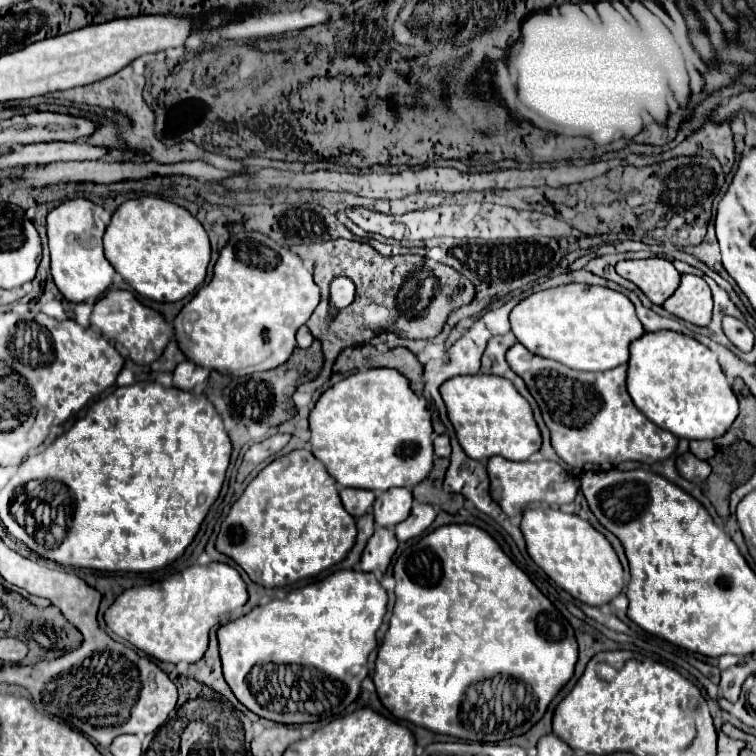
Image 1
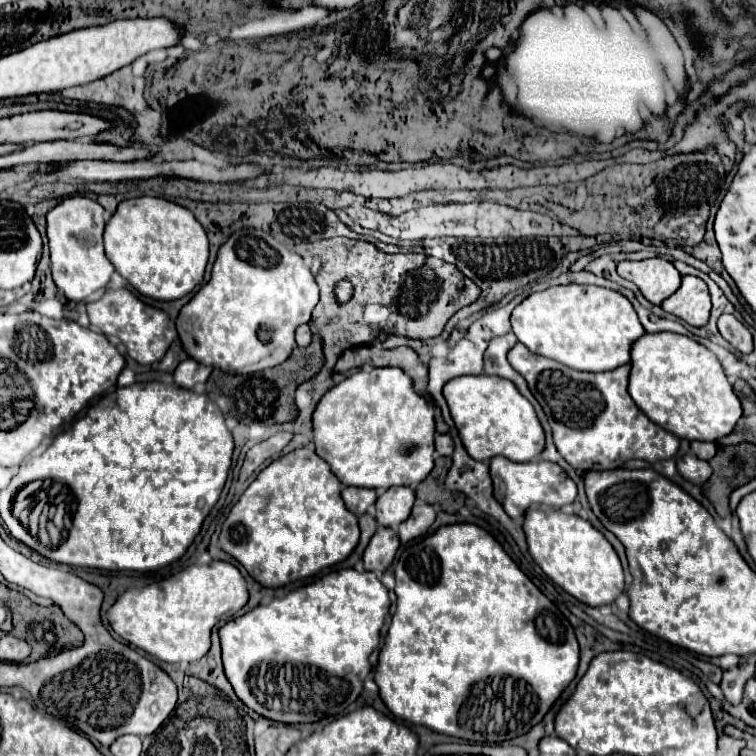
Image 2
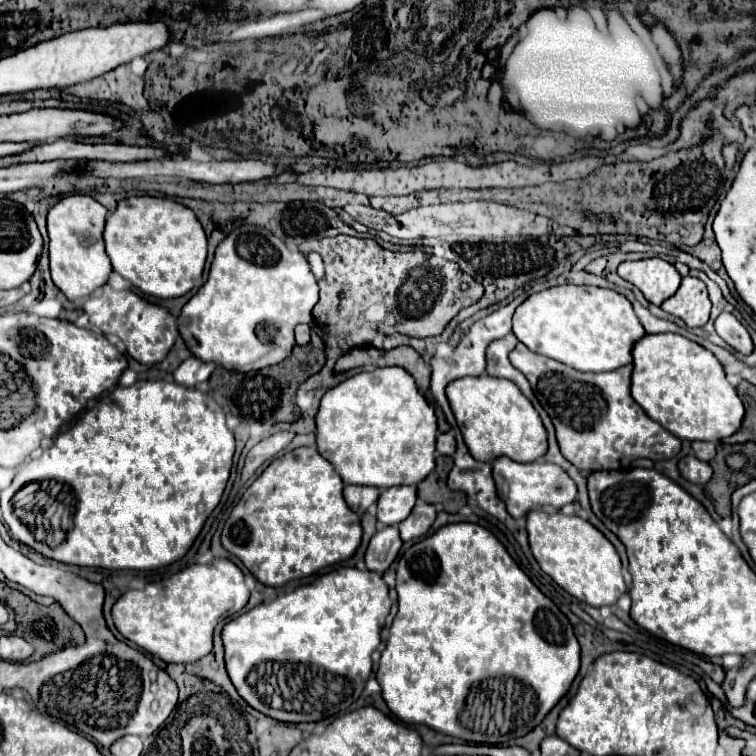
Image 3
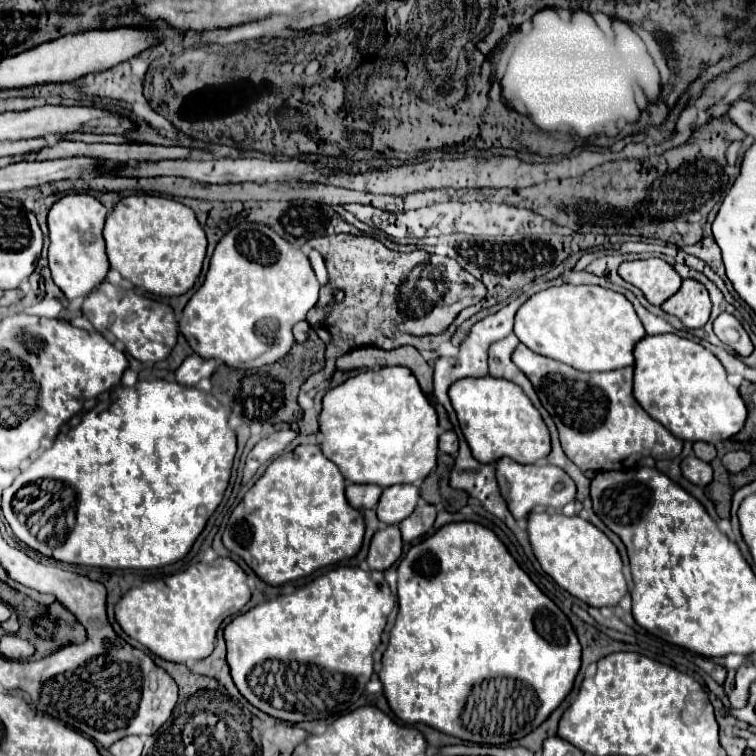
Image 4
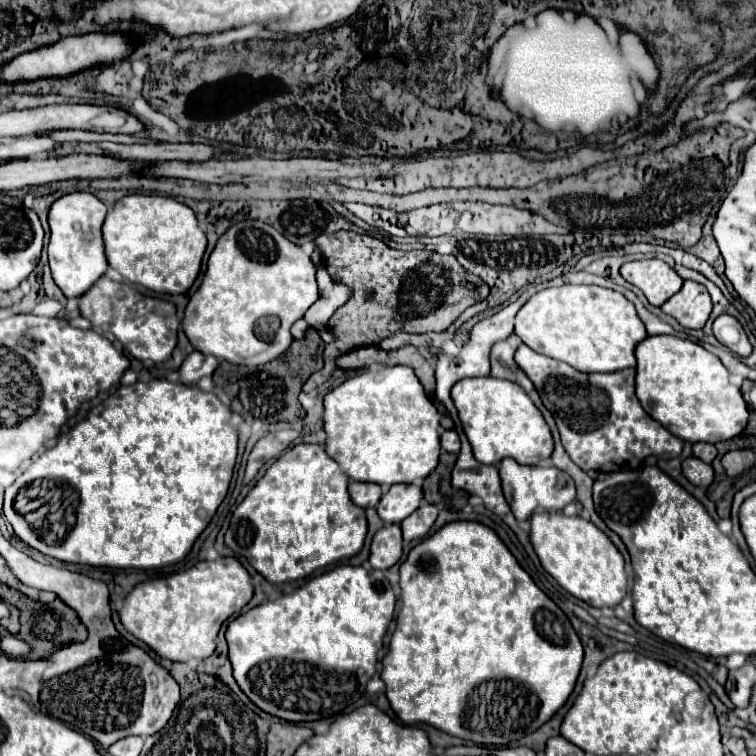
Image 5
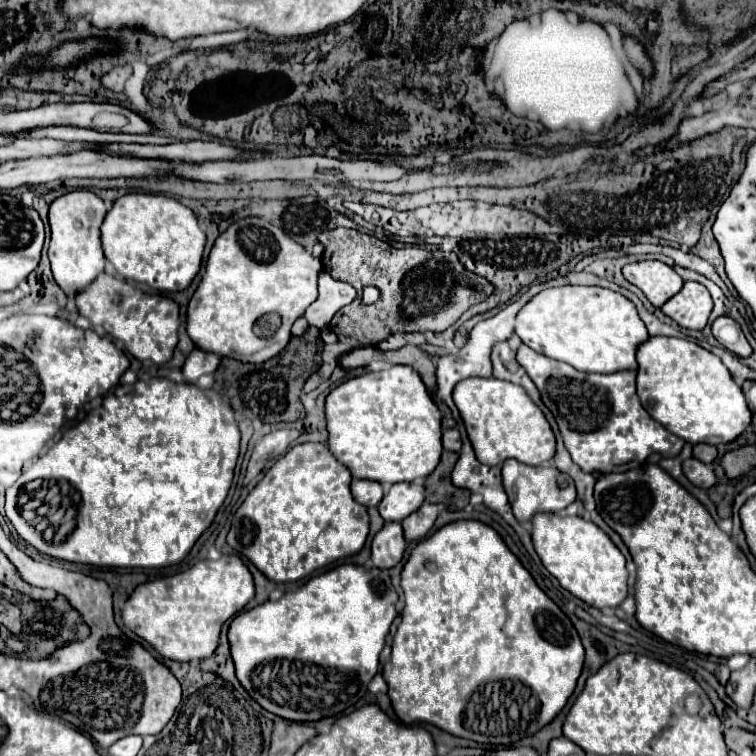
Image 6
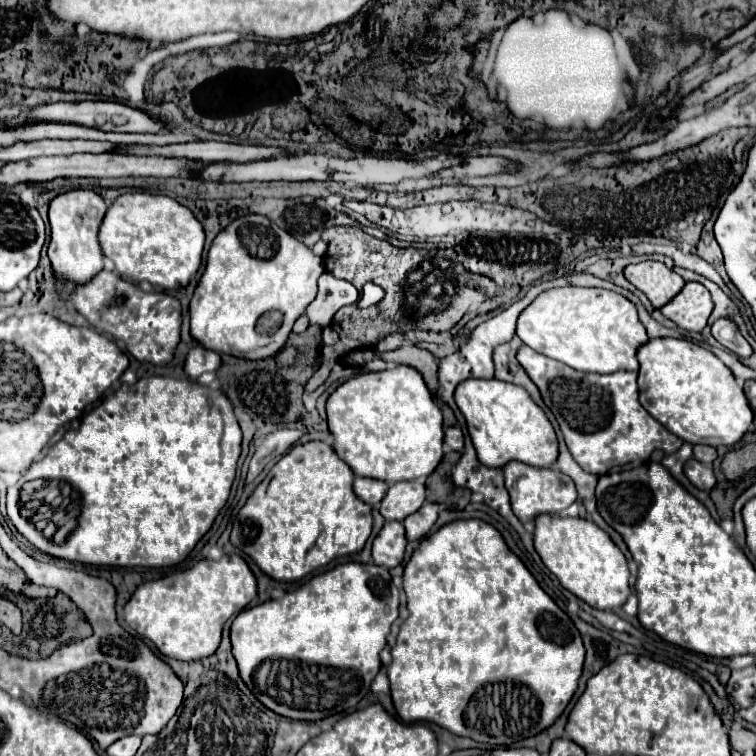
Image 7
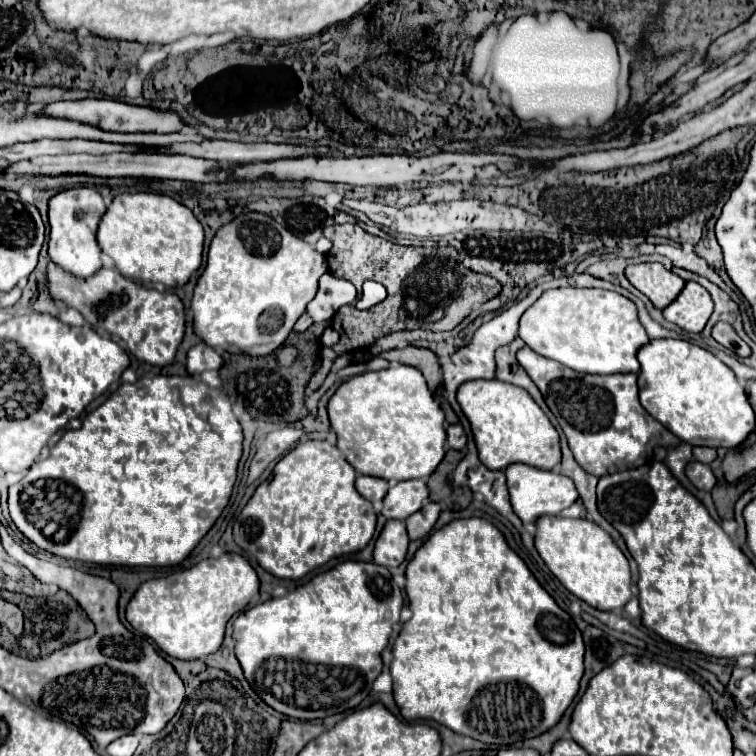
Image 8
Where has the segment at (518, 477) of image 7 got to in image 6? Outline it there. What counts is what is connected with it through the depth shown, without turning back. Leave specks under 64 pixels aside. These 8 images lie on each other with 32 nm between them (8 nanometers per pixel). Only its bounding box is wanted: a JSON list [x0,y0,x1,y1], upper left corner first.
[502,460,576,522]

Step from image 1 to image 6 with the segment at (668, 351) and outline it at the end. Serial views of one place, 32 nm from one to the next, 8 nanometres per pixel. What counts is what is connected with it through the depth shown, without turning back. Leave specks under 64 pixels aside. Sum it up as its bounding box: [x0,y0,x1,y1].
[638,338,752,444]

